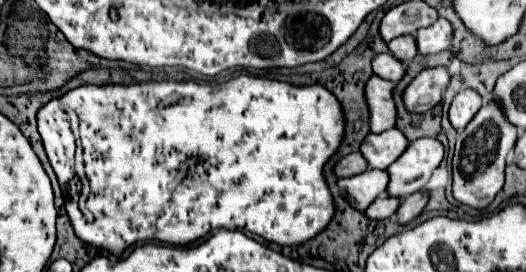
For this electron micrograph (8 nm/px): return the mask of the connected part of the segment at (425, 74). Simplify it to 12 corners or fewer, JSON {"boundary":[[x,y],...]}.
{"boundary":[[445,67],[421,71],[401,93],[407,113],[443,99]]}

